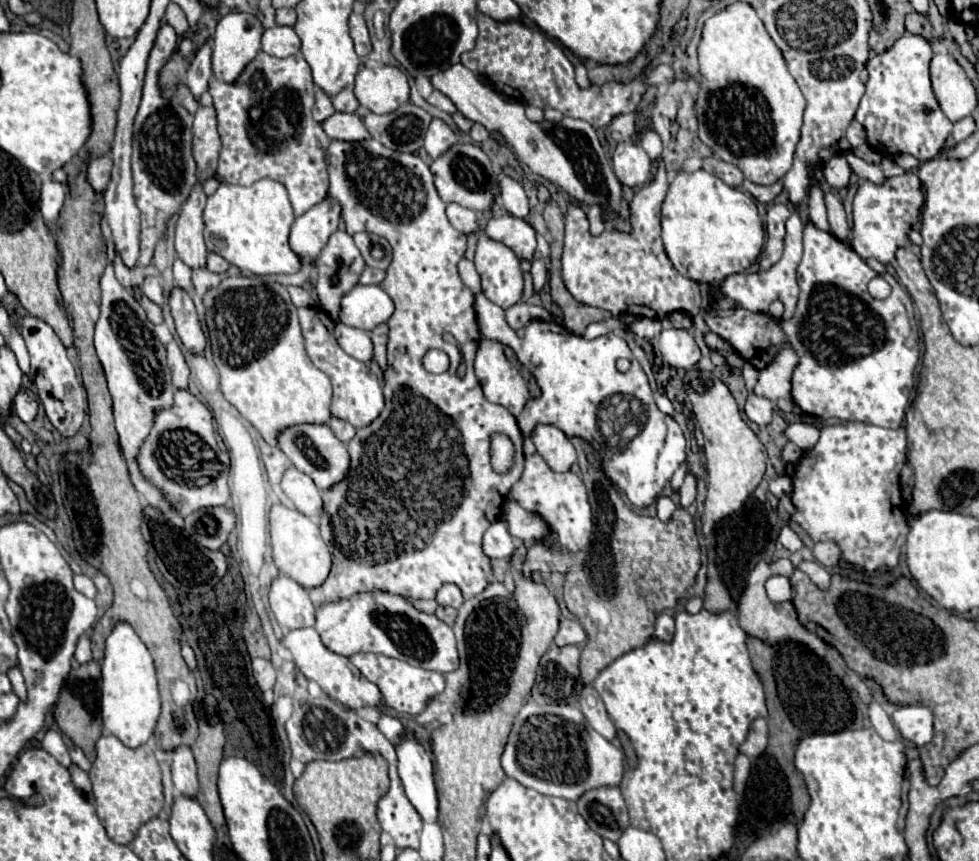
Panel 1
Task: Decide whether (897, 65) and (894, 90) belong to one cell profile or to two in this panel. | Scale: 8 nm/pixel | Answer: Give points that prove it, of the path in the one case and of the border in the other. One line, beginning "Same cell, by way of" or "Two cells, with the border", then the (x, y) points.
Same cell, by way of (894, 78)

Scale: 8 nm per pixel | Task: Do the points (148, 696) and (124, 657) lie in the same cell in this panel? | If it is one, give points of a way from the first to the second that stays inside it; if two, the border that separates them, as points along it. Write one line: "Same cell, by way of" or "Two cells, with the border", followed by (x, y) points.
Same cell, by way of (148, 693)

